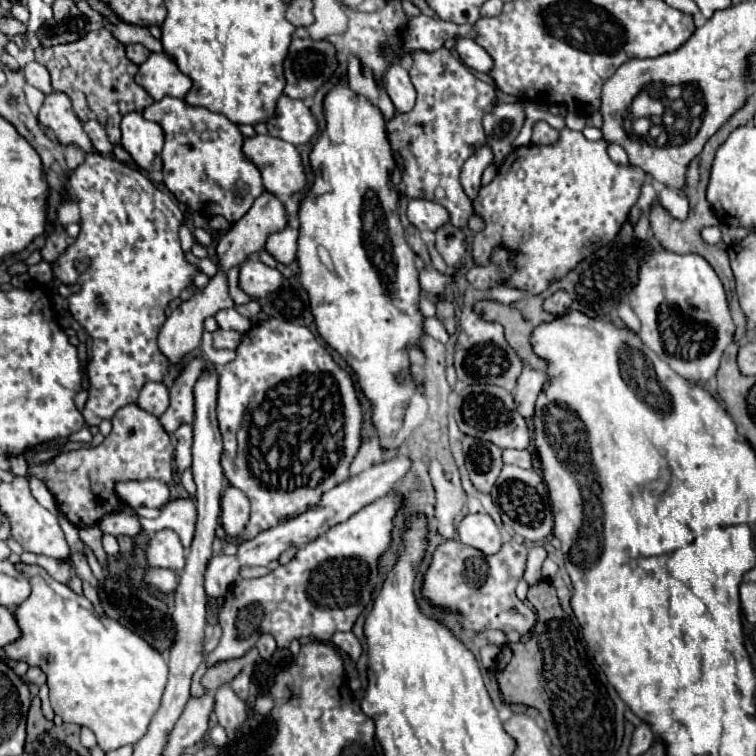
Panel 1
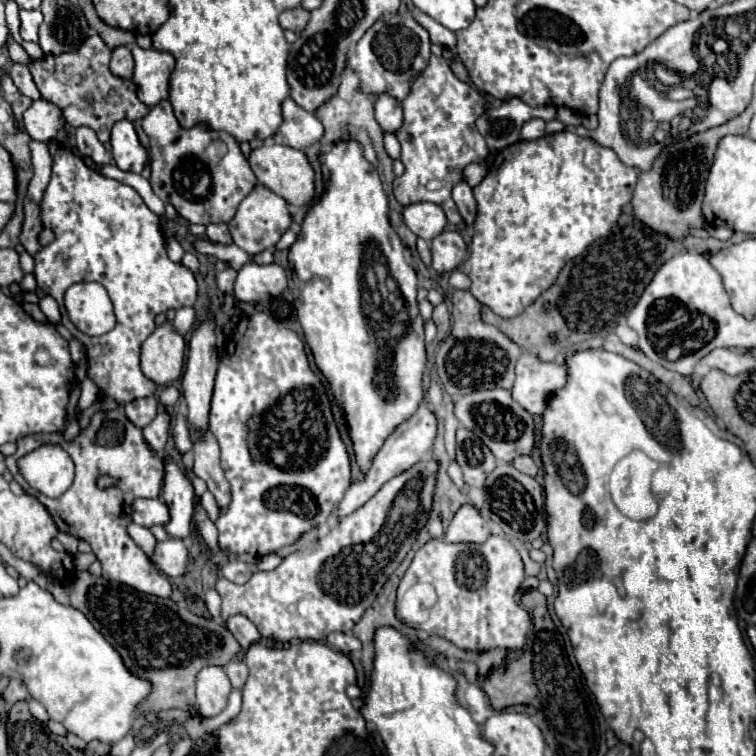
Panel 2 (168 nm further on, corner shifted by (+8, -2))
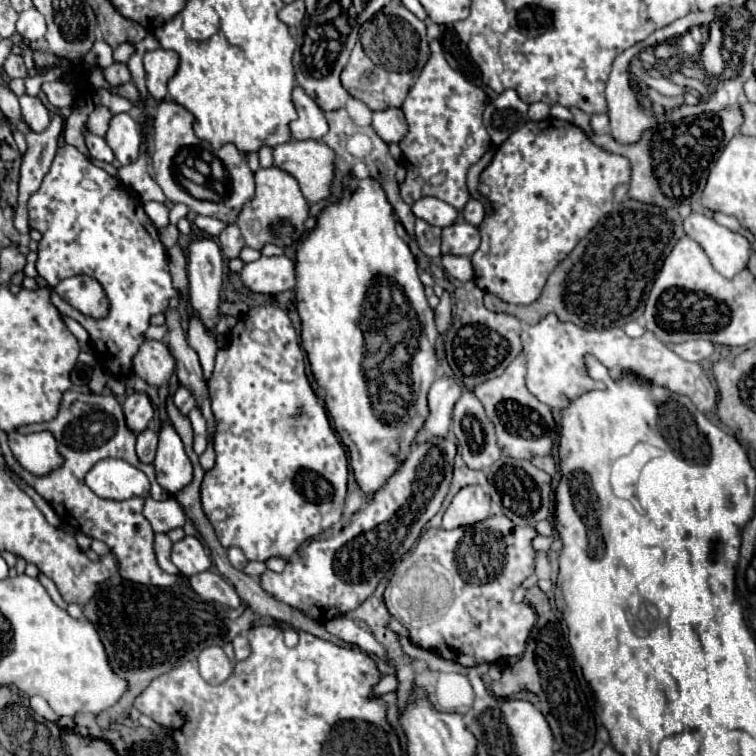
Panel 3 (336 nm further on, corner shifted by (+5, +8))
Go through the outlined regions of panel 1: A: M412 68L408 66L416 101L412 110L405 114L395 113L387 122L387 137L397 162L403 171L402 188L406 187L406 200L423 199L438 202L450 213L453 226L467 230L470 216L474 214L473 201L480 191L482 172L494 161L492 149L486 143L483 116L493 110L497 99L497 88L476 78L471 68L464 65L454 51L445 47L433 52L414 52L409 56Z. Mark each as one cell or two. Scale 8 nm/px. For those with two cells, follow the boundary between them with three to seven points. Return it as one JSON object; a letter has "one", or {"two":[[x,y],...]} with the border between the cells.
{"A":{"two":[[486,145],[480,147],[461,166],[458,176],[463,192],[472,201]]}}

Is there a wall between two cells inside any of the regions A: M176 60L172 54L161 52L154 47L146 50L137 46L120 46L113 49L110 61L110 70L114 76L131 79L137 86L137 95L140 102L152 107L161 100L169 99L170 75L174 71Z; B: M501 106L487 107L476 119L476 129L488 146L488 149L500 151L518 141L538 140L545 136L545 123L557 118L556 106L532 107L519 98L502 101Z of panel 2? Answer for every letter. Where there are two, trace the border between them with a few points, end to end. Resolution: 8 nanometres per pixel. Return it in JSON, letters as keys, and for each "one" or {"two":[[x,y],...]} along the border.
{"A":{"two":[[131,48],[134,61],[131,79]]},"B":{"two":[[545,122],[540,117],[528,119],[520,128],[520,140]]}}

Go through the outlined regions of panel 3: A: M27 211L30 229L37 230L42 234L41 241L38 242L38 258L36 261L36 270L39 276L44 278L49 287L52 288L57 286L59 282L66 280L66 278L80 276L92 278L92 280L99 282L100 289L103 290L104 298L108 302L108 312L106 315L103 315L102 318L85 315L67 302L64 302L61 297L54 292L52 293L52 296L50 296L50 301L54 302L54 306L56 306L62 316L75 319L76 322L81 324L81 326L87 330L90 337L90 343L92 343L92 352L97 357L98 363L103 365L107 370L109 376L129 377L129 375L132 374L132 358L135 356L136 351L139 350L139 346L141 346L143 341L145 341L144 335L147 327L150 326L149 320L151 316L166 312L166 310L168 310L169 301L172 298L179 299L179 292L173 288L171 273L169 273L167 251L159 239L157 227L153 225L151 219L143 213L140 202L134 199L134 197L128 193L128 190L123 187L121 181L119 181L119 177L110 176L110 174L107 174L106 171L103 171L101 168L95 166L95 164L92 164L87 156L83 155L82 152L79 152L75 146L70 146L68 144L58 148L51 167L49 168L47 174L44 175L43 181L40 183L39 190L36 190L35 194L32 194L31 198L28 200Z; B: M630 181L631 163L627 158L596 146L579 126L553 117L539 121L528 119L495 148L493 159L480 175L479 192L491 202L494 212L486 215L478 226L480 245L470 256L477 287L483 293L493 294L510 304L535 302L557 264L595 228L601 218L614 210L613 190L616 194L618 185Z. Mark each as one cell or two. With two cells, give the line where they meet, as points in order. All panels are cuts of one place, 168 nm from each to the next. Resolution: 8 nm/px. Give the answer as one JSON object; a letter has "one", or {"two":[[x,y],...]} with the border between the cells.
{"A":"one","B":"one"}

